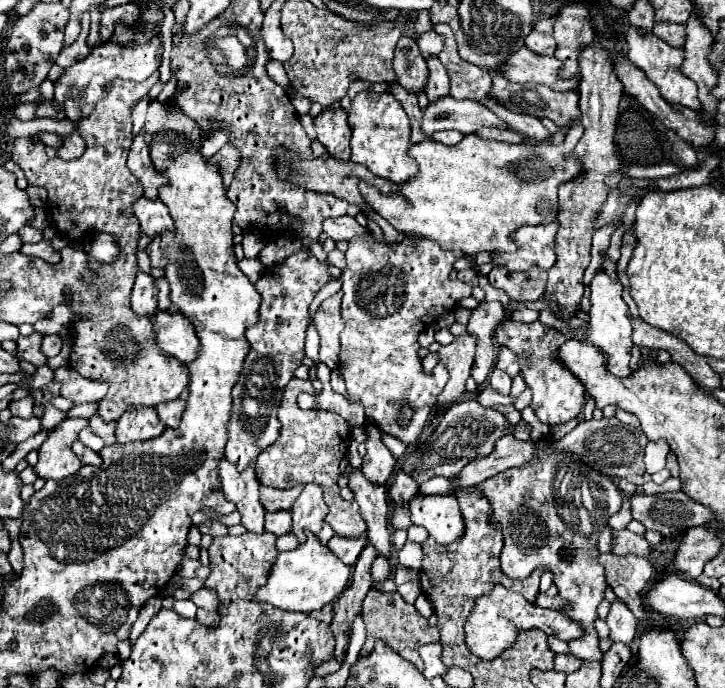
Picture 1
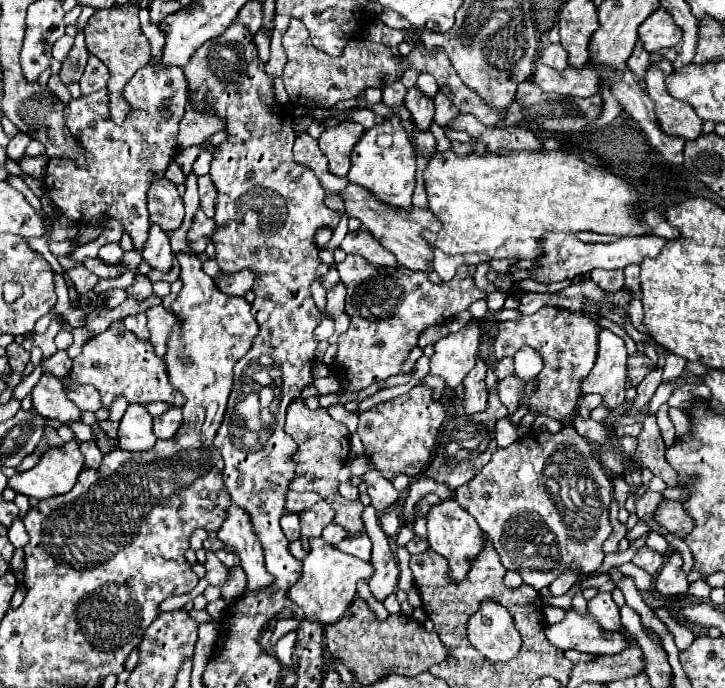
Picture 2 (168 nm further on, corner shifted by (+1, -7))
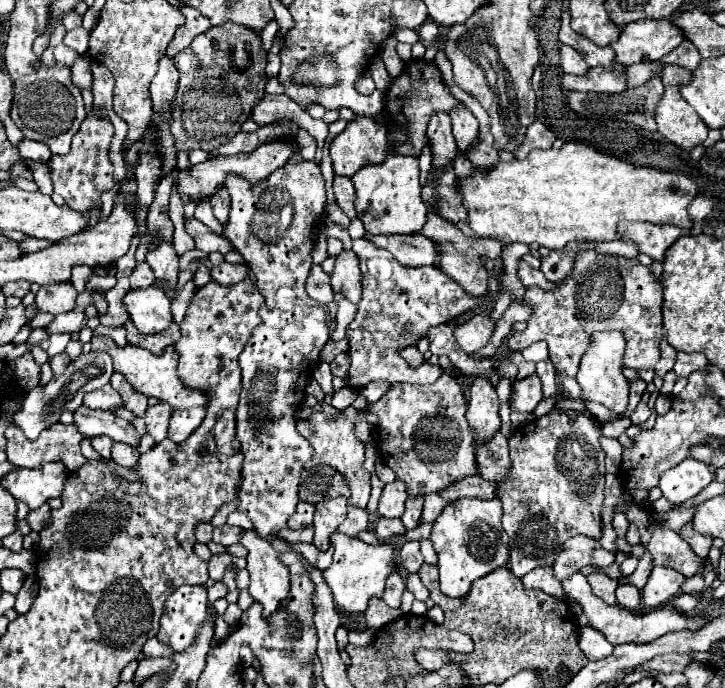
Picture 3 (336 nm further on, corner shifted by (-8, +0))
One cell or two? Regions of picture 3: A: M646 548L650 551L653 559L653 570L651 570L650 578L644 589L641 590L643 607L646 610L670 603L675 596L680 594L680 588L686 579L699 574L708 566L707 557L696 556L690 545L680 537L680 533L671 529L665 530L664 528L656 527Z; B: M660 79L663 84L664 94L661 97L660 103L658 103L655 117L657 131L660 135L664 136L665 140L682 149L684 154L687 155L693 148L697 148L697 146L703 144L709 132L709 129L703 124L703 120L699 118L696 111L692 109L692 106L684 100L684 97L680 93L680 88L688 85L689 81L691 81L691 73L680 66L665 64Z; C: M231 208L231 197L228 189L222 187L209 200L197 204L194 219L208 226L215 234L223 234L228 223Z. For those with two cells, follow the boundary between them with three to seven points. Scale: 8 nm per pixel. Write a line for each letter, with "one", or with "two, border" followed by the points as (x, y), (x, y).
A: two, border (653, 566), (671, 567), (687, 578)
B: one
C: two, border (208, 200), (213, 215), (223, 226)

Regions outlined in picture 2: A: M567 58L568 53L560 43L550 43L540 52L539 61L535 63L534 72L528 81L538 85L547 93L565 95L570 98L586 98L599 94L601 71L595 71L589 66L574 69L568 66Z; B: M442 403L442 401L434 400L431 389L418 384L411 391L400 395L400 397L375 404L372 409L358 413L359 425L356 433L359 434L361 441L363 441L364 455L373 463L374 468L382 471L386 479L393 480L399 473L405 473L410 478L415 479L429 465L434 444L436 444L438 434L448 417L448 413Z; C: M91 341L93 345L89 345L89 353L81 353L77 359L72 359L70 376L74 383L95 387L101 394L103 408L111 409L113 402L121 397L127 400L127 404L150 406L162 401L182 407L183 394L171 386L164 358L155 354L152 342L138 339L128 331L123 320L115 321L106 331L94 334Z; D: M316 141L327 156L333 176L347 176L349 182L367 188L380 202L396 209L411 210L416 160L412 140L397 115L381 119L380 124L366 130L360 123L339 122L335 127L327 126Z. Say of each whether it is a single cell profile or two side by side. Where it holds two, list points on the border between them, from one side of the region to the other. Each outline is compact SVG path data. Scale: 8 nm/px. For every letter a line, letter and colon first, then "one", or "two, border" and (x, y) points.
A: two, border (539, 61), (557, 70), (562, 70), (567, 65)
B: one
C: one
D: two, border (366, 130), (358, 137), (352, 147), (347, 175)

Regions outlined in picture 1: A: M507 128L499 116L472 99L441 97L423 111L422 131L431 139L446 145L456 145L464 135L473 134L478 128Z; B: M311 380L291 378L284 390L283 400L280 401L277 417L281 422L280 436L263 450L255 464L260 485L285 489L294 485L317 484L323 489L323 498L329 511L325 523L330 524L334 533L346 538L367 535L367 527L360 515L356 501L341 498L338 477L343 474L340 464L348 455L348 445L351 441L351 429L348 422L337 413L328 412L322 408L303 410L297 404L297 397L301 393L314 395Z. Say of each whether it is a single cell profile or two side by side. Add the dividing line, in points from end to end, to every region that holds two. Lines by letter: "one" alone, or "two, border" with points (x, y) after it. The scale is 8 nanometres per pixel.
A: two, border (463, 135), (452, 128), (436, 131), (431, 136)
B: one

